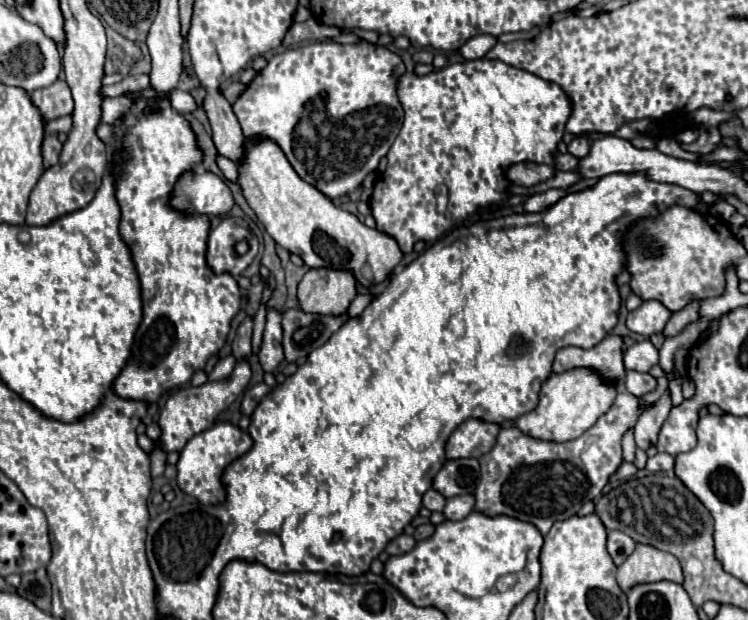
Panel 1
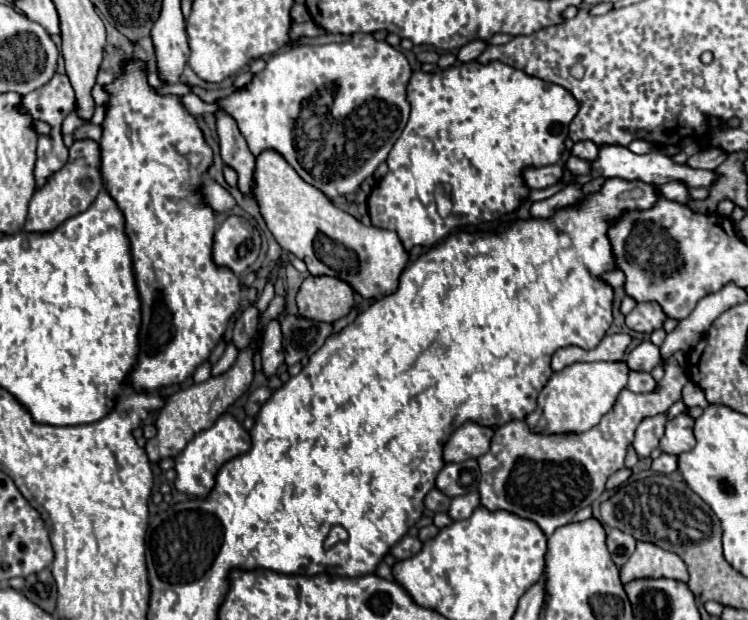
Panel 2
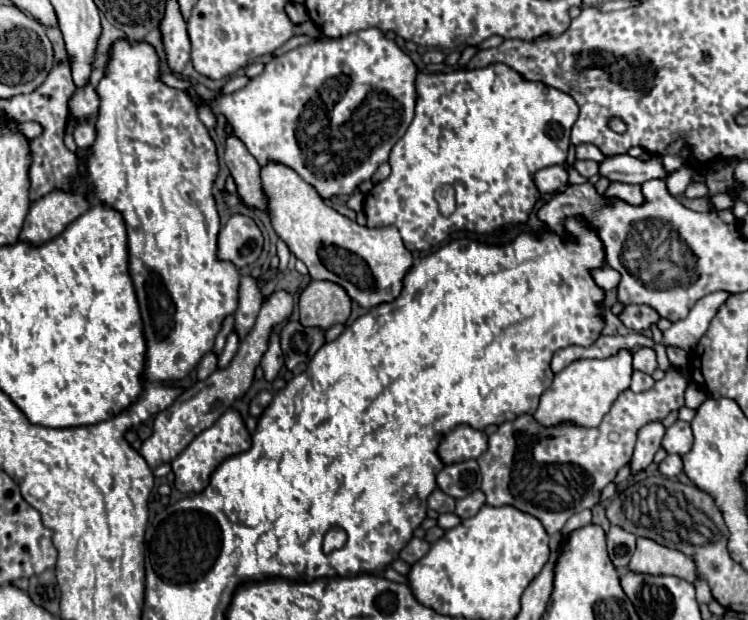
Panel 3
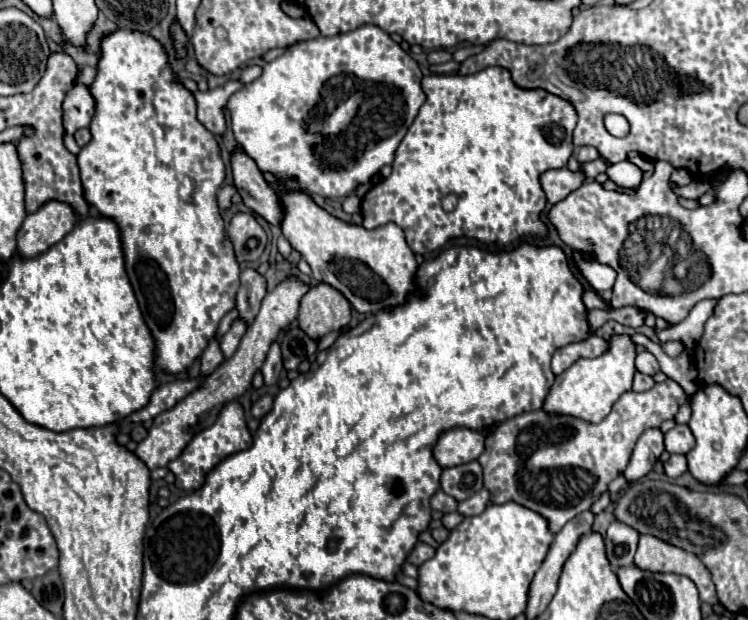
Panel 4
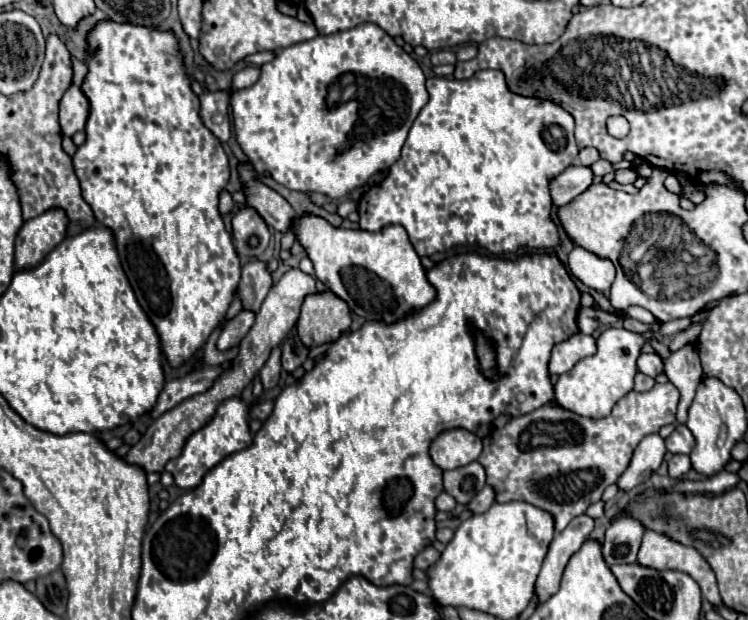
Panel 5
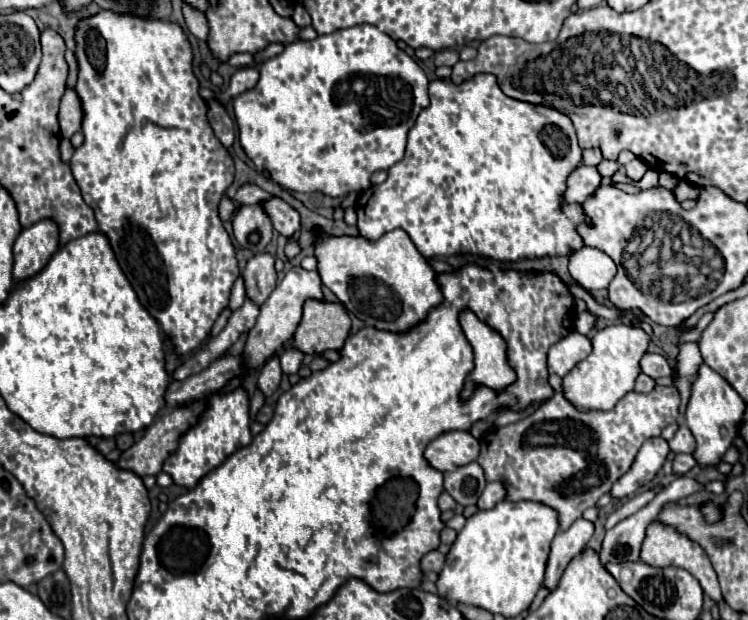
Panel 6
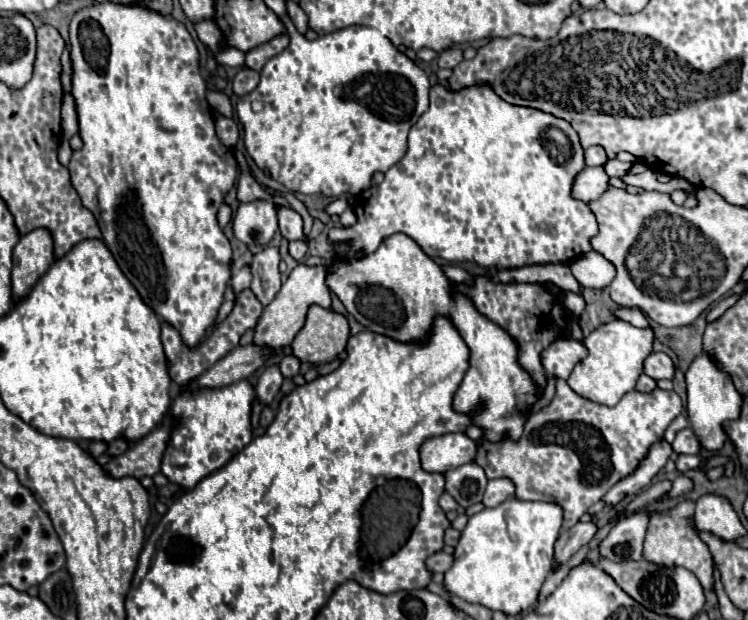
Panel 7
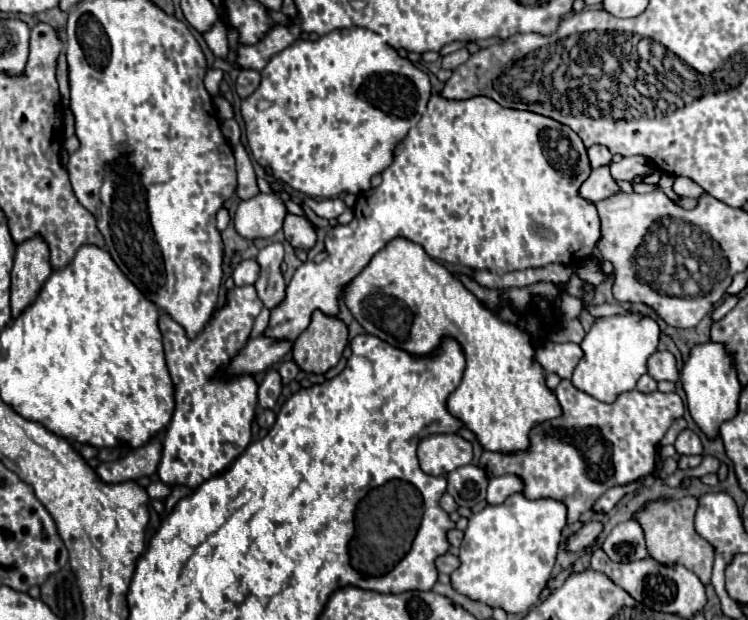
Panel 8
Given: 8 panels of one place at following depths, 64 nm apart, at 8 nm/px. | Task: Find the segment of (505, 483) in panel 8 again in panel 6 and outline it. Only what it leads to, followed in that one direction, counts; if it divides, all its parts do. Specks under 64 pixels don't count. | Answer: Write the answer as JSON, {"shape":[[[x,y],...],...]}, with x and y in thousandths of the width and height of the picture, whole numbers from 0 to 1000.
{"shape":[[[655,777],[647,794],[642,797],[636,816],[639,823],[652,823],[658,816],[663,816],[668,806],[674,806],[674,784],[668,784],[668,777]]]}

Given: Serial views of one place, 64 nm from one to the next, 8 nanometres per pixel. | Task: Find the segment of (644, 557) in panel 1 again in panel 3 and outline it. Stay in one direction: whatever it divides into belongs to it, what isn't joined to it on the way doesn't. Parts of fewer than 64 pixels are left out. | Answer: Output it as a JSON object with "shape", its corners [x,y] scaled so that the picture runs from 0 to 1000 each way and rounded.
{"shape":[[[853,868],[853,884],[842,900],[840,919],[853,926],[888,926],[914,932],[930,945],[930,968],[936,974],[947,974],[952,968],[947,942],[930,929],[925,900],[909,894],[906,887],[888,884],[866,868]]]}

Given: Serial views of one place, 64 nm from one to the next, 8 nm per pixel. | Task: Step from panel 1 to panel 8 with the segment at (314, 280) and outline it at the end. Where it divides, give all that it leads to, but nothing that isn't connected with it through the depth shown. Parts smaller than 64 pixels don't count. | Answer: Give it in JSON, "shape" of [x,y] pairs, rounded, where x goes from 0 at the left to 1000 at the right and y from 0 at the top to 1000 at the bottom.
{"shape":[[[422,500],[417,506],[414,526],[396,545],[390,558],[390,574],[404,597],[433,603],[439,594],[452,587],[463,555],[463,523],[449,510],[439,510]]]}

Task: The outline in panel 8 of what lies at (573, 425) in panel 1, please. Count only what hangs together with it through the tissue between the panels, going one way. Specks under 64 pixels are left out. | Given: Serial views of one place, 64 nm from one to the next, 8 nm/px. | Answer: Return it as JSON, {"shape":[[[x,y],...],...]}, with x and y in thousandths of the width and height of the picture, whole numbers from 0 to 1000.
{"shape":[[[856,506],[842,510],[818,510],[818,513],[799,513],[791,532],[778,548],[781,577],[773,584],[762,616],[775,629],[789,635],[802,648],[821,648],[826,635],[848,629],[853,610],[864,600],[864,581],[880,561],[882,529],[877,516],[869,516]]]}

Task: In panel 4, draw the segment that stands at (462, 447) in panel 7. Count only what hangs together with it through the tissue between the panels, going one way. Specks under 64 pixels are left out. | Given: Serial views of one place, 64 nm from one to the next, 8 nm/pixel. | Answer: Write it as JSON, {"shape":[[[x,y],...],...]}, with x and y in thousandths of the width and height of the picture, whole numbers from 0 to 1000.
{"shape":[[[604,690],[594,697],[580,719],[580,739],[591,755],[636,742],[644,729],[647,700],[628,690]]]}

